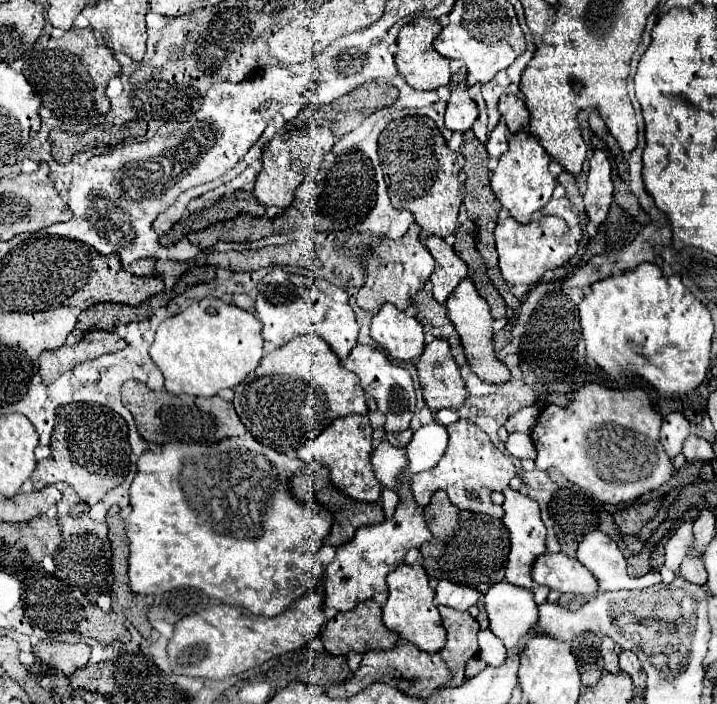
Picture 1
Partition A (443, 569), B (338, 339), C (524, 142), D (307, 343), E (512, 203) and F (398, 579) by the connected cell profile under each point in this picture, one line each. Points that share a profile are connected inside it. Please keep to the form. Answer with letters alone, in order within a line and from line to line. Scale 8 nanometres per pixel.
A
B
C E
D
F

